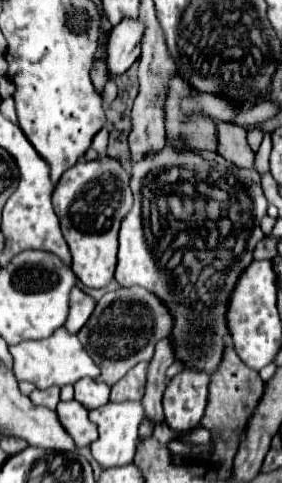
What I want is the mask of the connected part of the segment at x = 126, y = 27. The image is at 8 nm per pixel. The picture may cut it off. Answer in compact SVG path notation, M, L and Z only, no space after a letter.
M123 18L109 36L107 44L107 70L109 76L115 78L131 68L131 64L141 54L141 34L145 32L145 24L139 18Z

